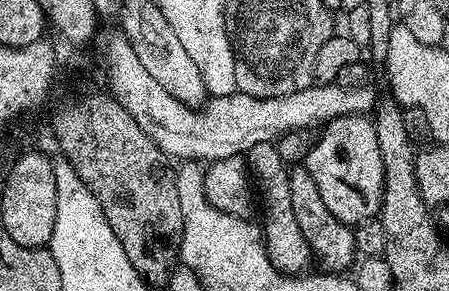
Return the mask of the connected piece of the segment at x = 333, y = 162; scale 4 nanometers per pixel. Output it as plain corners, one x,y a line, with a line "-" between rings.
362,113
341,116
322,127
315,139
313,152
309,152
306,160
309,176
313,176
317,184
317,192
321,192
321,200
325,200
325,208
333,212
337,220
346,222
354,228
361,222
367,222
379,213
379,205
383,199
383,169
381,168
381,148
377,148
377,132
374,121

